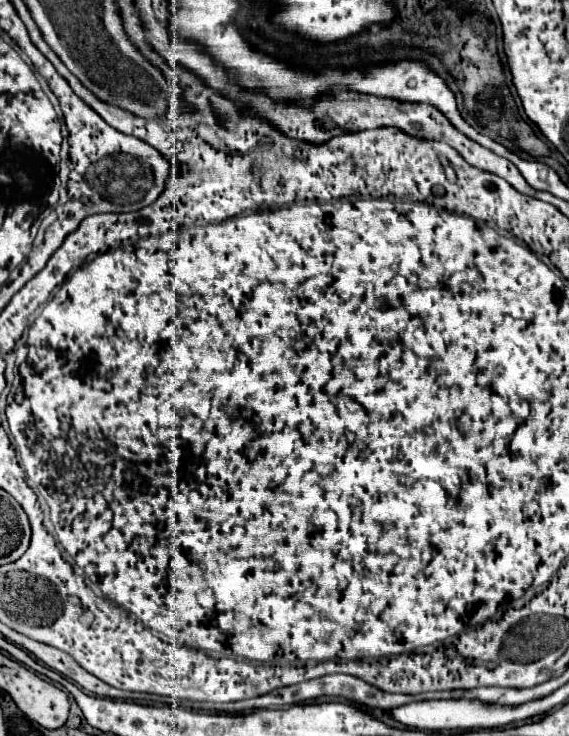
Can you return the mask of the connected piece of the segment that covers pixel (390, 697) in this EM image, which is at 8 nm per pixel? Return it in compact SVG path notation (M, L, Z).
M331 674L331 676L323 676L323 678L315 678L311 682L301 682L301 684L295 684L295 686L285 686L285 688L277 688L277 690L271 690L263 696L257 696L257 698L251 698L251 700L241 700L237 702L239 708L243 710L257 710L257 708L269 708L269 706L283 706L283 704L301 704L301 702L307 702L307 700L317 700L317 698L343 698L343 700L349 700L353 704L363 704L367 708L381 708L381 710L389 710L389 708L395 708L395 706L403 706L407 702L413 702L413 700L439 700L439 698L453 698L453 700L461 700L463 698L463 690L449 690L449 692L427 692L427 694L419 694L419 696L411 696L411 694L389 694L389 692L383 692L355 676L349 676L349 674Z

